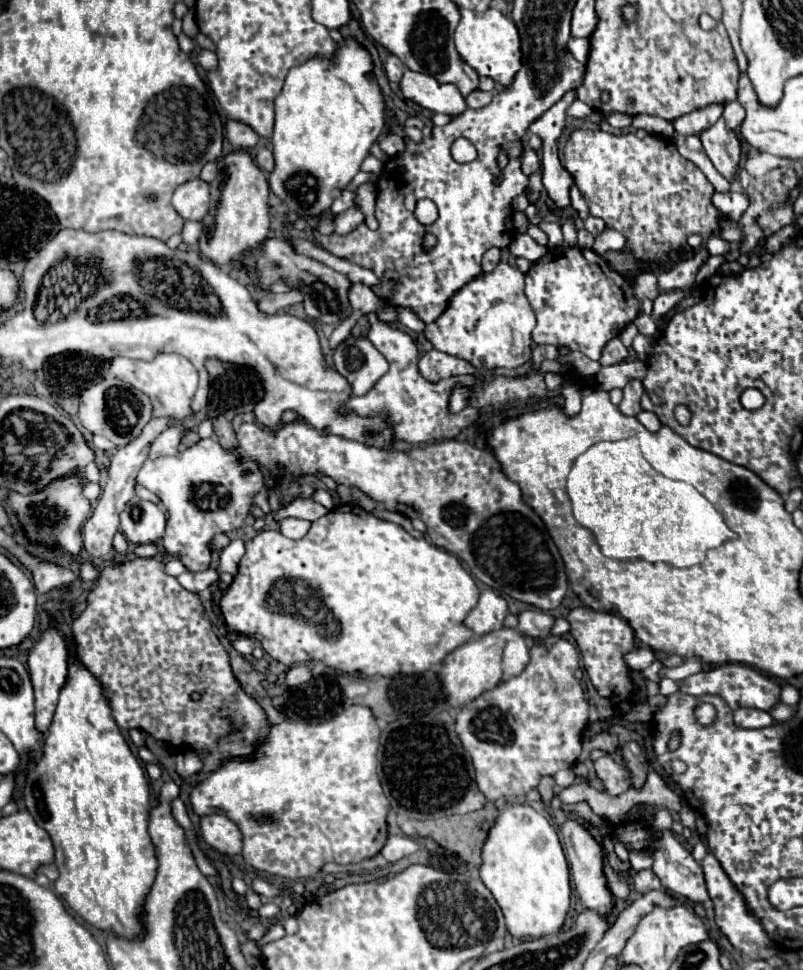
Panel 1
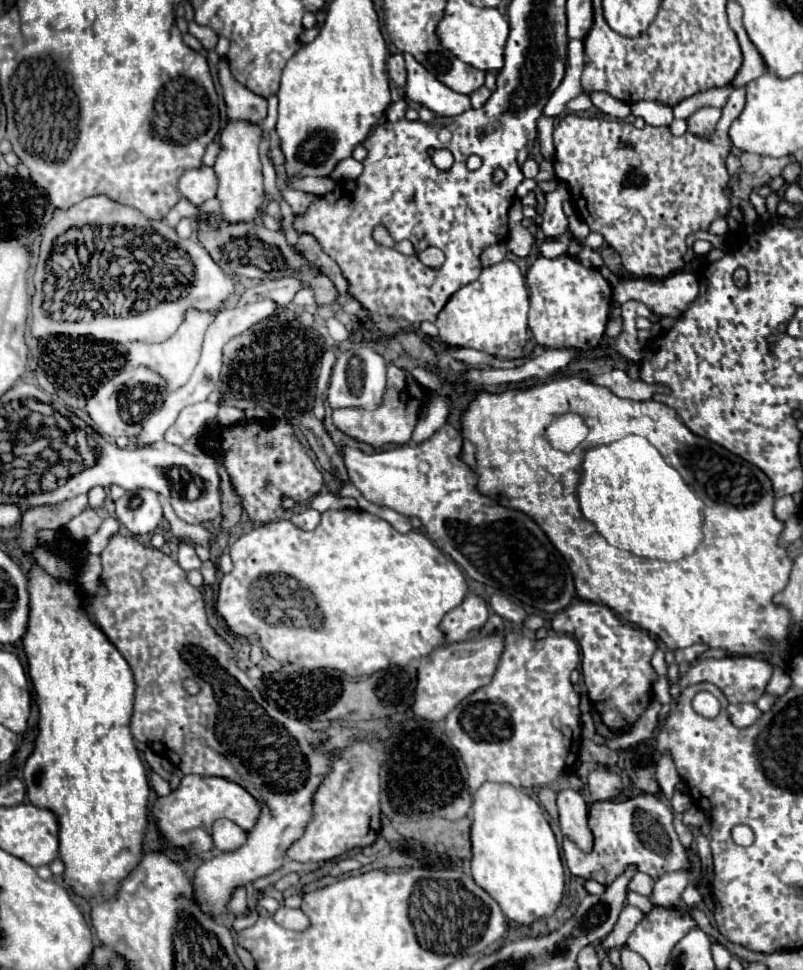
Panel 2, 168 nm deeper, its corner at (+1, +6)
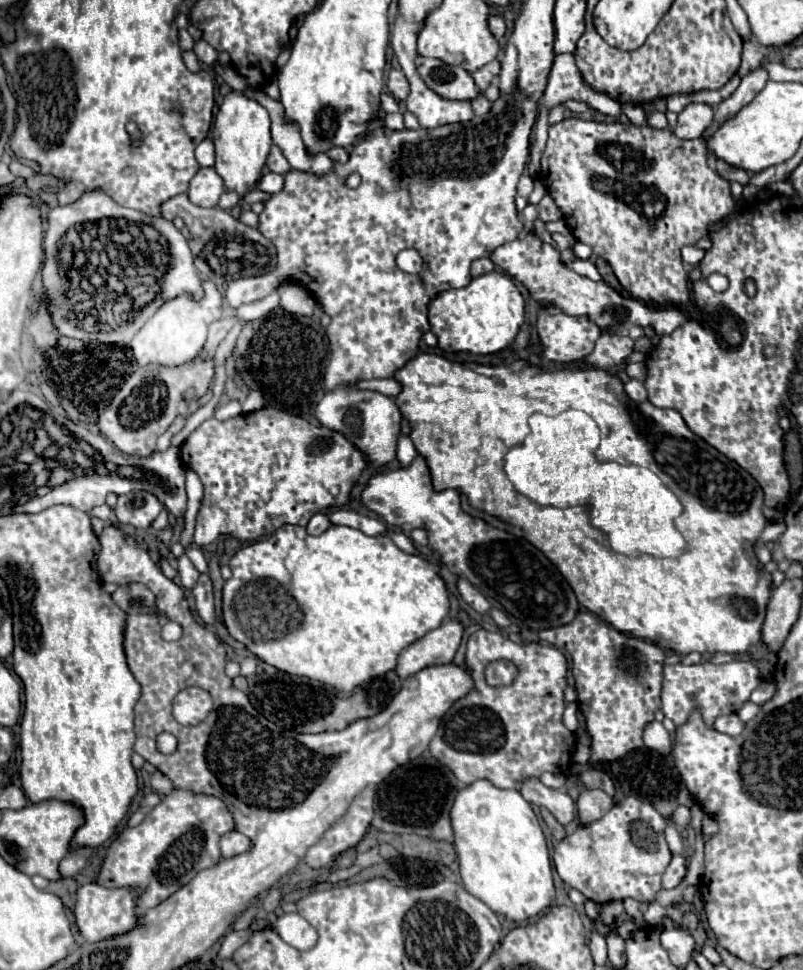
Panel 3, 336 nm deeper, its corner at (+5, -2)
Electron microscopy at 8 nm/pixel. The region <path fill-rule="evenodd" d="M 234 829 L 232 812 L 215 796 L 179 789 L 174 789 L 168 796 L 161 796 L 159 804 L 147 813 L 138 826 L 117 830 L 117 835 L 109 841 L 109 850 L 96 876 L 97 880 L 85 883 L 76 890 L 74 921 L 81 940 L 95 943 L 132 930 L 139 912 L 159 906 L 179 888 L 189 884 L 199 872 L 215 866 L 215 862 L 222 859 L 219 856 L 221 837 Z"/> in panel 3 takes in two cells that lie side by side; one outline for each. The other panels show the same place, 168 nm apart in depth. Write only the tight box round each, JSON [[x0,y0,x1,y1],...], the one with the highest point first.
[[96,789,234,912],[74,881,138,943]]

